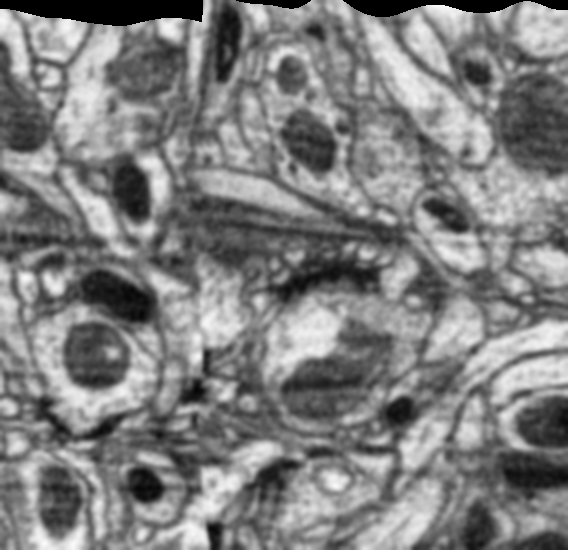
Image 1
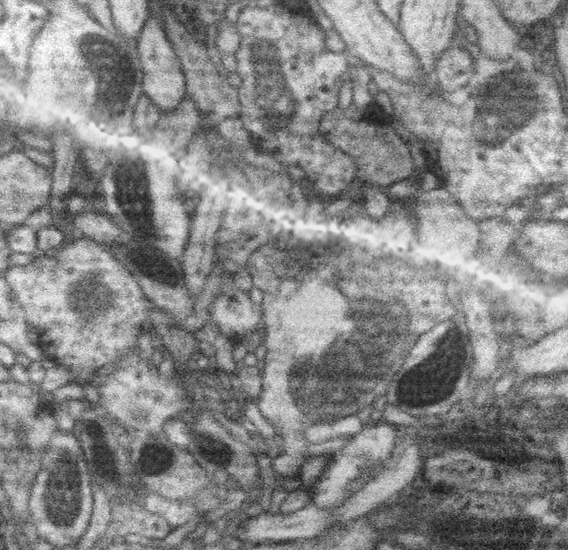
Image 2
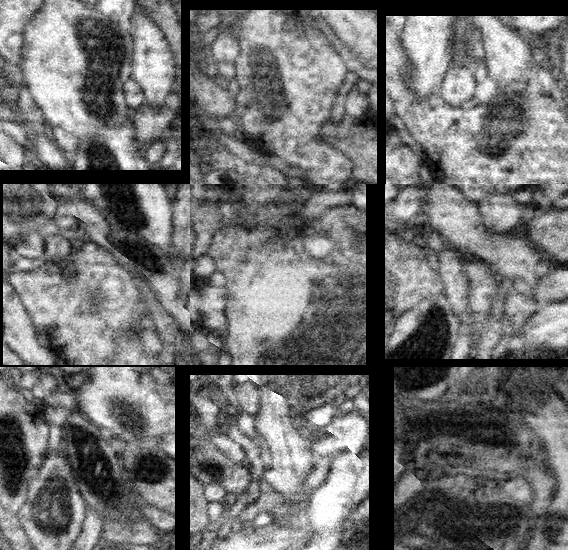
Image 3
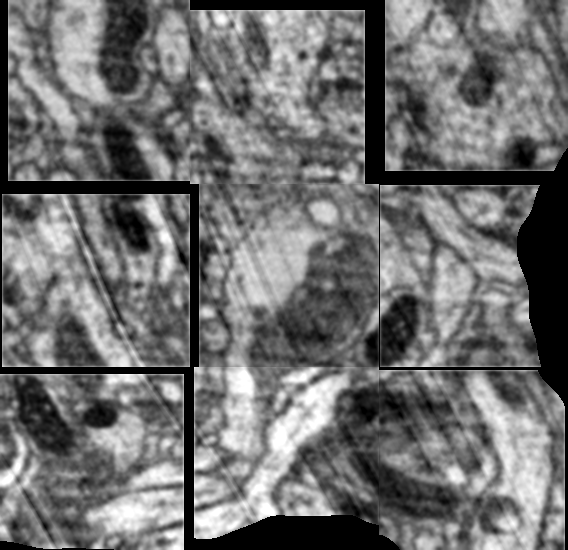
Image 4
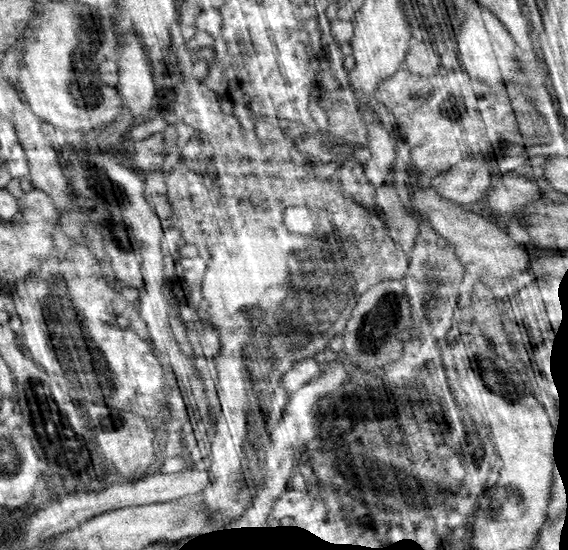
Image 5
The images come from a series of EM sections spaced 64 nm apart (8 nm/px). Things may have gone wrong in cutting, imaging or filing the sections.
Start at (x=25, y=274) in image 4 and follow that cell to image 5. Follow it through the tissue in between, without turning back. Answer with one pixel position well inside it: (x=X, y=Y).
(x=15, y=255)

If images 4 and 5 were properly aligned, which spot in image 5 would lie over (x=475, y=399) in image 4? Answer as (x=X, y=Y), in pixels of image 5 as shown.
(x=471, y=395)

